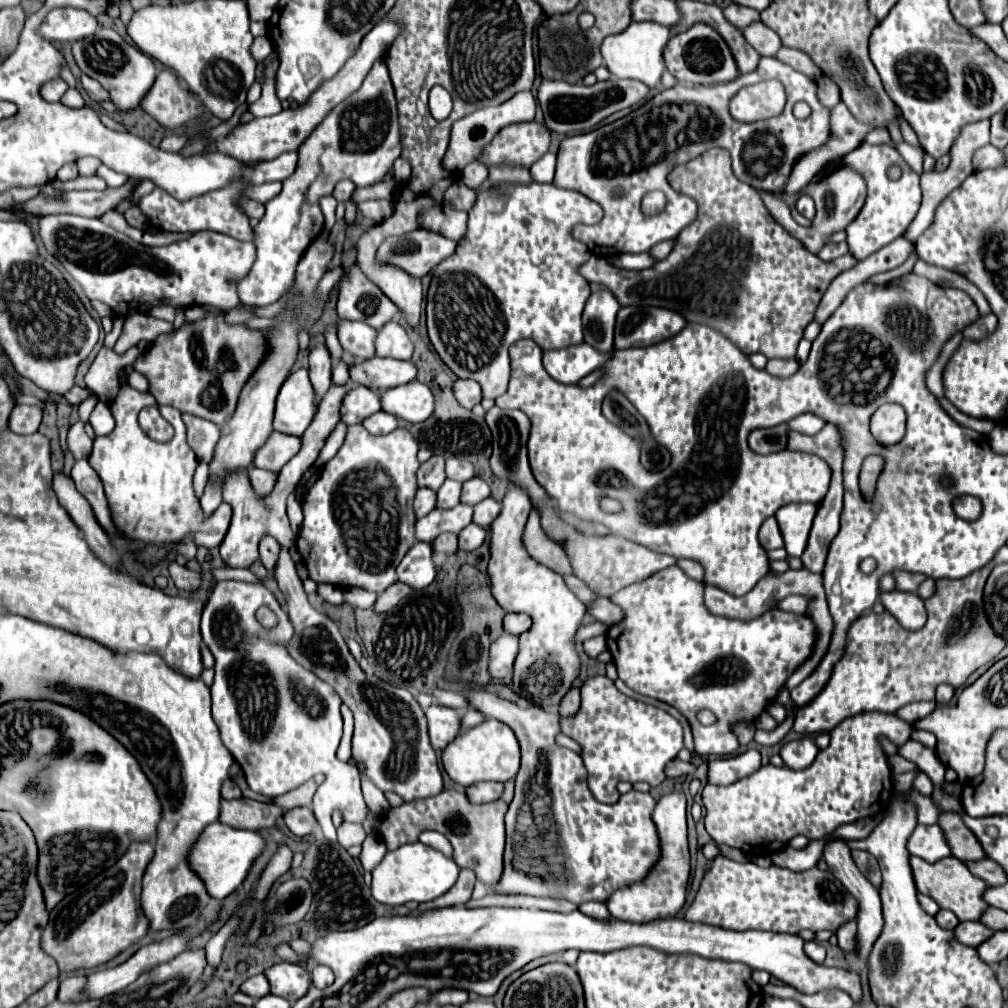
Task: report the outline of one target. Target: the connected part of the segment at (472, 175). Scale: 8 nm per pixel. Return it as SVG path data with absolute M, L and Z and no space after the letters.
M471 162L465 170L463 170L463 174L461 174L461 180L469 186L469 188L475 188L475 186L479 186L485 178L487 178L487 168L483 168L483 164L479 164L479 162Z

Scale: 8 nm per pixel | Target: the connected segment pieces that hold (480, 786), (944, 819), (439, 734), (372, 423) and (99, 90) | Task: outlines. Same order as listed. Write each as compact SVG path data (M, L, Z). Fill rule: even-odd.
M475 782L465 788L467 800L471 804L485 804L499 800L503 794L503 784L501 782Z
M941 812L939 826L943 828L947 844L951 846L951 856L959 858L961 862L985 858L983 848L977 844L975 834L963 824L959 812Z
M429 706L425 710L429 720L429 738L435 750L443 750L461 732L461 714L447 706Z
M377 412L373 416L367 416L367 420L363 420L363 426L371 434L389 434L397 428L397 418L387 412Z
M81 76L81 82L83 82L83 88L87 90L87 94L91 96L91 100L95 102L103 102L103 100L109 100L109 92L97 84L97 80L91 80L89 76Z

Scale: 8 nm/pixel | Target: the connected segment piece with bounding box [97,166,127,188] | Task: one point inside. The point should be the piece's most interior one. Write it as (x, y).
(113, 179)

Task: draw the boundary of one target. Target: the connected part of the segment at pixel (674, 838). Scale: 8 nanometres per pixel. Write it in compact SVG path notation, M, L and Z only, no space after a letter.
M679 786L675 792L661 796L661 800L655 806L653 820L659 830L661 838L661 860L659 866L653 868L653 872L647 876L647 880L639 884L631 884L623 890L617 890L611 900L607 902L607 908L617 920L625 922L651 922L651 920L661 920L661 918L671 918L675 916L683 904L685 904L685 892L687 892L687 882L689 882L689 846L687 846L687 820L685 820L685 806L687 800Z

